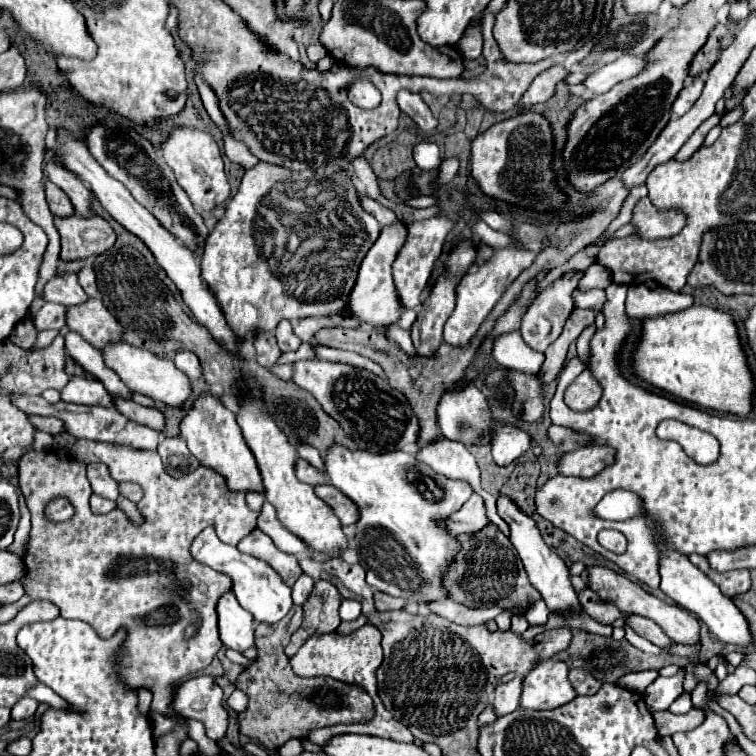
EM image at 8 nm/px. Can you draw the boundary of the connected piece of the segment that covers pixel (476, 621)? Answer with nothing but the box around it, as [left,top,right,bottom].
[427,599,499,625]

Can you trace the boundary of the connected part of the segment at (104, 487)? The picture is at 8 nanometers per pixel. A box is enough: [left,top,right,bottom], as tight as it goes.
[87,463,119,501]

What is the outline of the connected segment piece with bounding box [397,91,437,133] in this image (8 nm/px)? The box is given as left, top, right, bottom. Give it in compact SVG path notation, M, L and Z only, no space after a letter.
M399 91L397 95L397 105L399 109L409 115L425 133L435 133L437 127L437 119L433 119L431 109L427 107L427 103L421 99L421 95L411 93L411 91Z

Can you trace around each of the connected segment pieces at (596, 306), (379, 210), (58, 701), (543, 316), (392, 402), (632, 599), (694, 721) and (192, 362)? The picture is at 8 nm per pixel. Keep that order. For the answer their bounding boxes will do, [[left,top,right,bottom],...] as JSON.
[[573,289,605,313],[359,191,397,225],[27,683,67,709],[521,271,583,353],[293,359,419,451],[589,567,701,645],[654,709,705,735],[175,351,201,379]]

